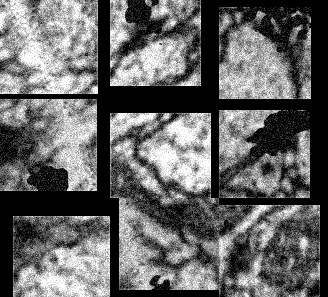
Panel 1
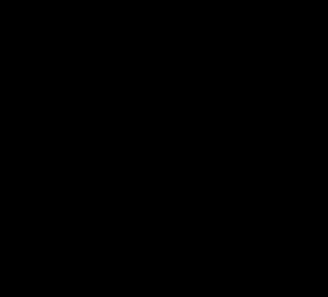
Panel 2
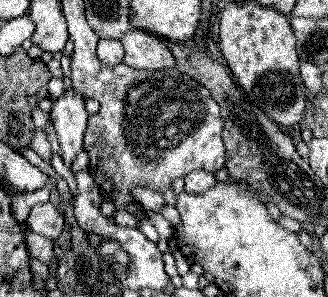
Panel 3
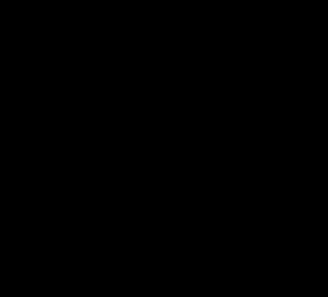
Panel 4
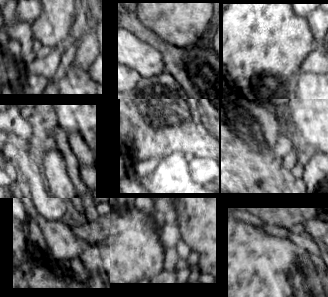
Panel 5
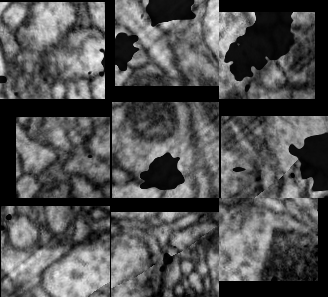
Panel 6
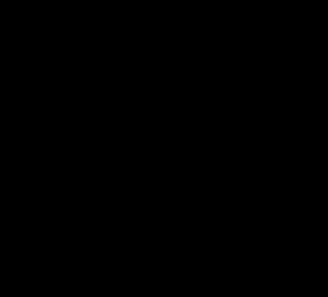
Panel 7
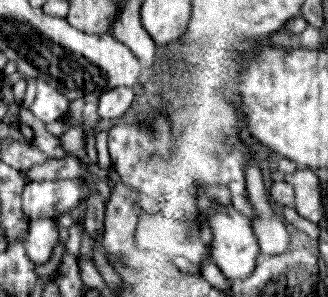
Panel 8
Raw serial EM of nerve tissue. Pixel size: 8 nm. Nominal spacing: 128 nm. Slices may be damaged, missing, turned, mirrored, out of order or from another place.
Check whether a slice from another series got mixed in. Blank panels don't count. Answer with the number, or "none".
1

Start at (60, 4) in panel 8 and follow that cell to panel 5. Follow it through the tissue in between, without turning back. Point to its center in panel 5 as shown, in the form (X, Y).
(28, 9)

